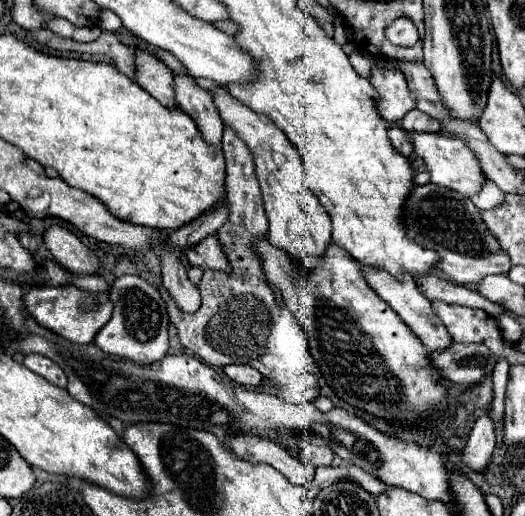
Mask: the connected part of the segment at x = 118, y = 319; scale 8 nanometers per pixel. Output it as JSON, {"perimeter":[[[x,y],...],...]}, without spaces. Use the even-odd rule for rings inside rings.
{"perimeter":[[[124,275],[116,279],[110,289],[110,299],[114,303],[114,313],[108,325],[100,329],[94,343],[108,351],[110,355],[118,355],[130,359],[134,363],[156,363],[164,359],[168,353],[168,313],[166,303],[160,293],[148,285],[142,277]]]}

